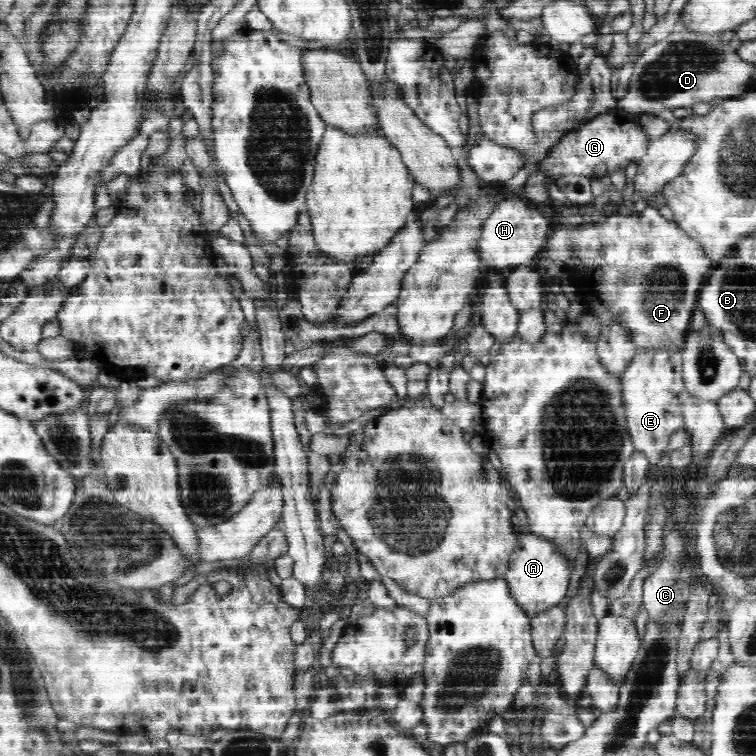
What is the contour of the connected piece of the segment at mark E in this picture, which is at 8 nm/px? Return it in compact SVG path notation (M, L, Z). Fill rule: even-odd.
M682 352L636 355L619 376L620 402L624 422L635 451L645 454L650 463L658 462L679 430L685 428L683 406L691 394L683 381Z

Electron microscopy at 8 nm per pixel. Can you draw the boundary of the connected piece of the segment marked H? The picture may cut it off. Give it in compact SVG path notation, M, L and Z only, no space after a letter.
M516 196L500 199L495 208L484 219L480 226L480 236L477 237L478 255L484 268L492 269L496 273L514 270L526 264L533 264L533 258L540 252L549 231L554 226L552 220L530 208Z

